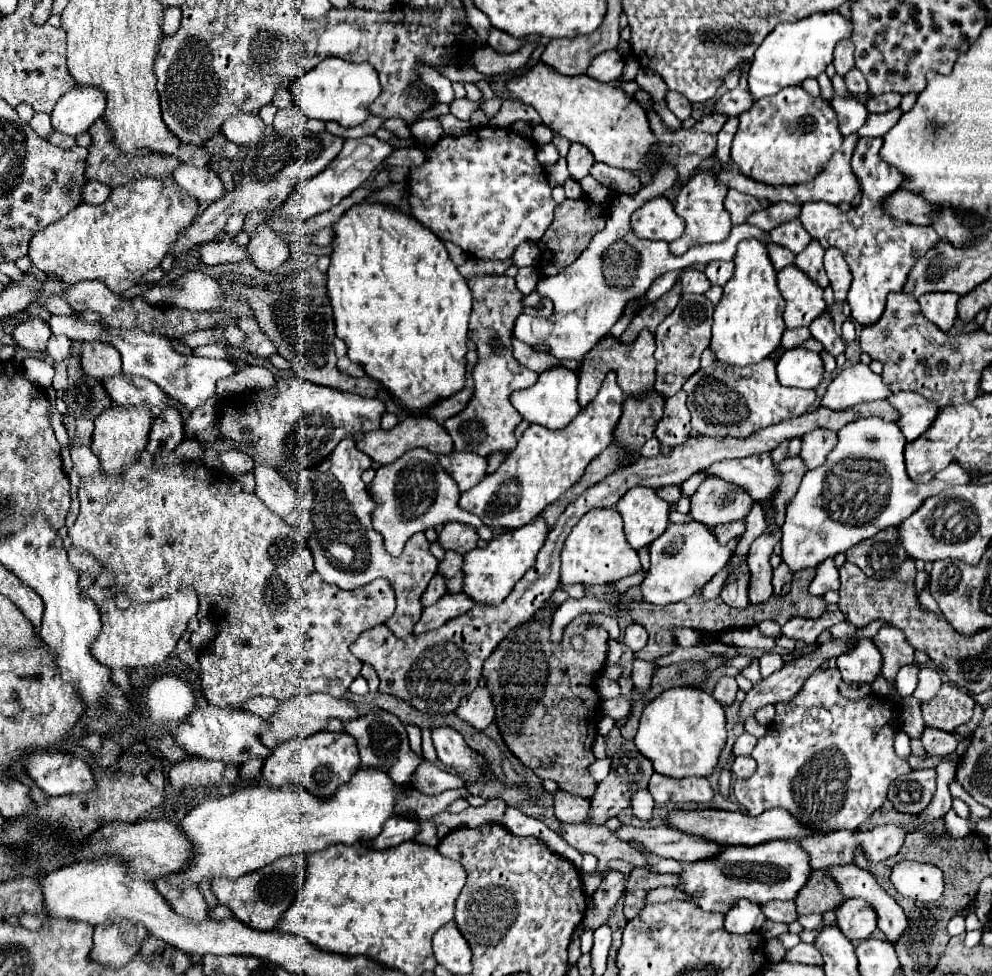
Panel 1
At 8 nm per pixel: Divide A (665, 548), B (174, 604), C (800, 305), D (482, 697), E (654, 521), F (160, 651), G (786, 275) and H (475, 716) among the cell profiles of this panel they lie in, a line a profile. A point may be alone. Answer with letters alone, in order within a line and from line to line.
A
B F
C G
D H
E

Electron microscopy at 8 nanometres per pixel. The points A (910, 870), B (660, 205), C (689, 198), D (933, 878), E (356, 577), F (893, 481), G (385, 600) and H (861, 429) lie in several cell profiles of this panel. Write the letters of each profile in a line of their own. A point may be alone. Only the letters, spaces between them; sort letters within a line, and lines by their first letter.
A D
B
C
E
F H
G

